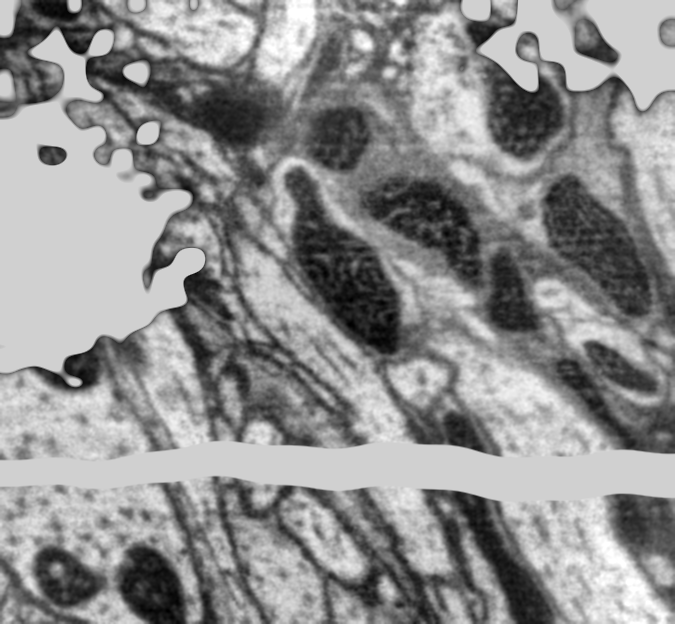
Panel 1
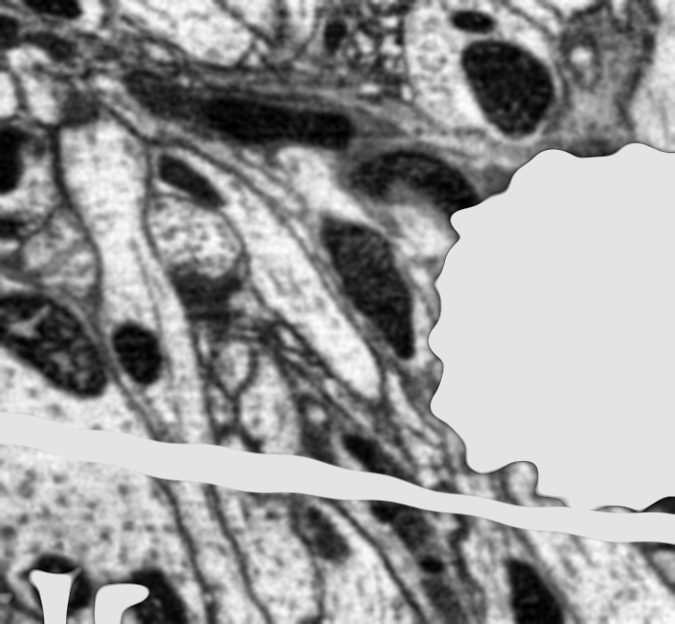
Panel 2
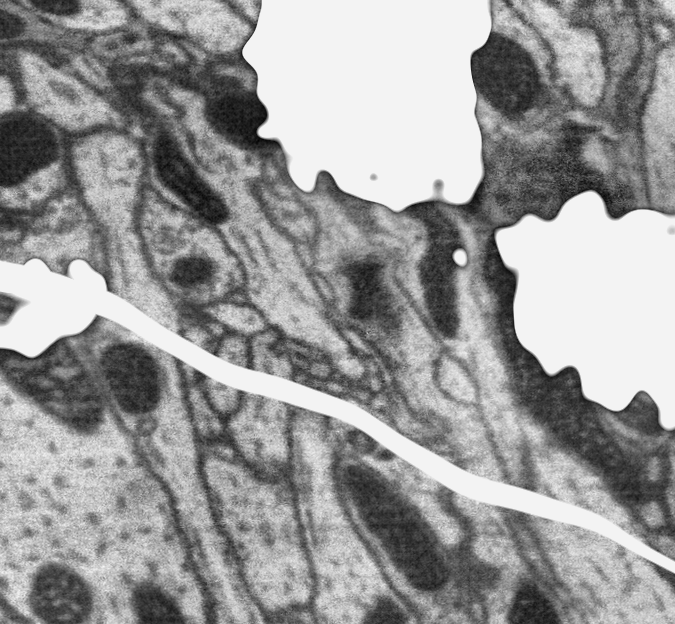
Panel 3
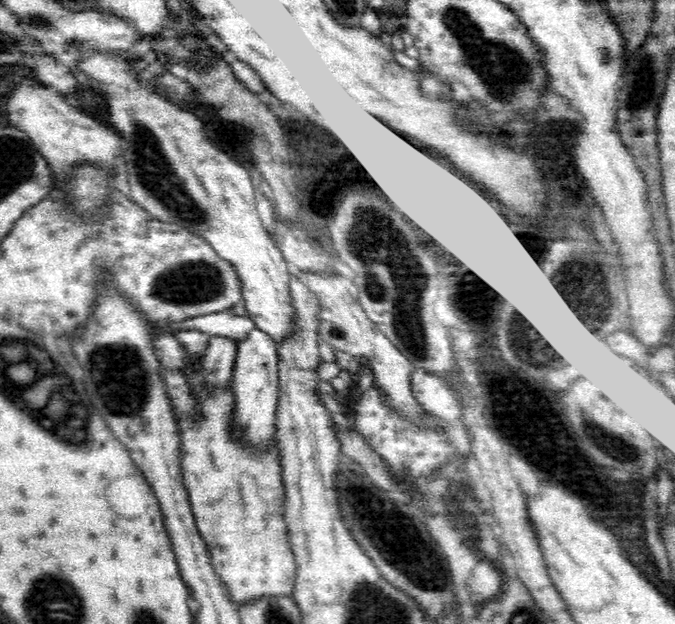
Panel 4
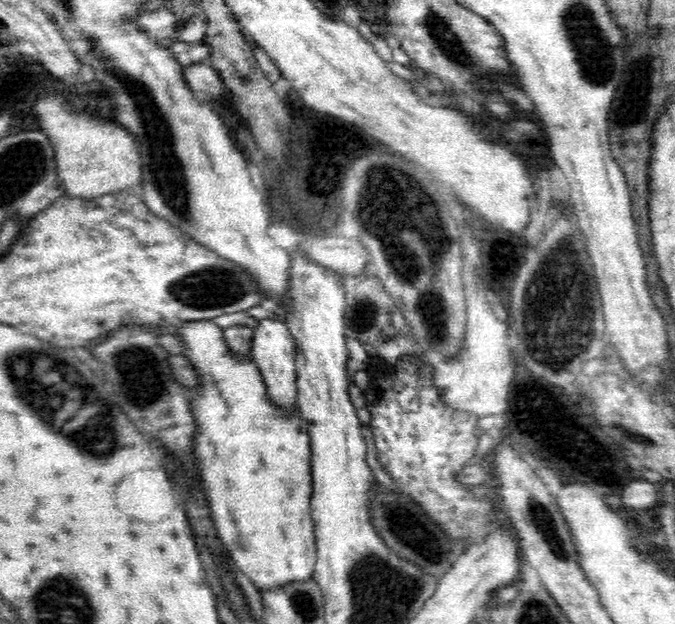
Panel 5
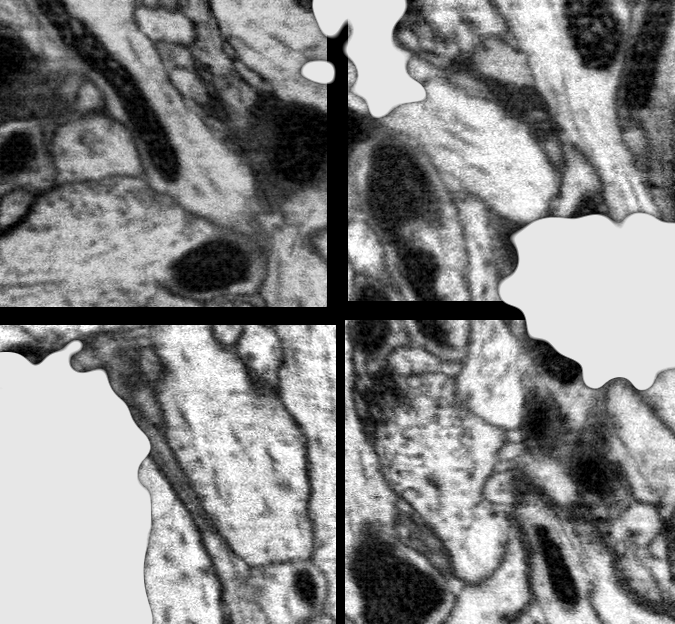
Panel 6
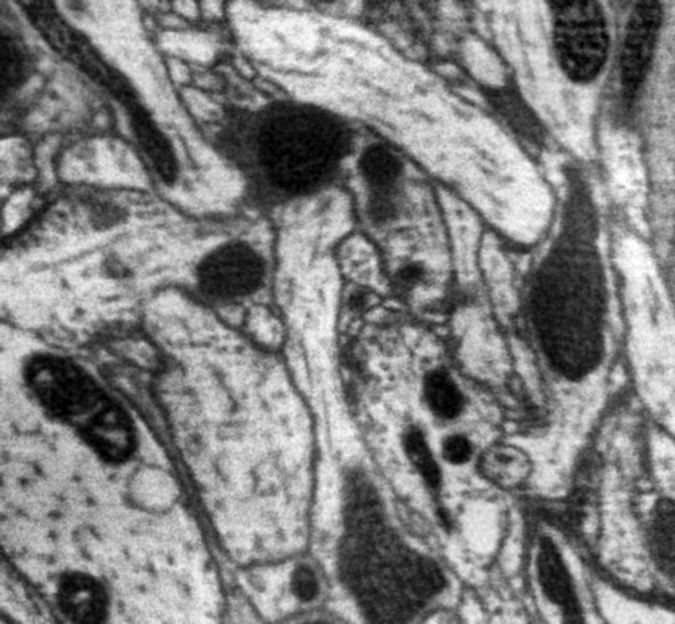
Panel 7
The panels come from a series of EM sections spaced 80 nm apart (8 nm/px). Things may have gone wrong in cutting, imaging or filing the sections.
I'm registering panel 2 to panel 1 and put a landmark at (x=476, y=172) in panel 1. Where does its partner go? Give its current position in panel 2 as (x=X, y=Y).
(x=479, y=163)

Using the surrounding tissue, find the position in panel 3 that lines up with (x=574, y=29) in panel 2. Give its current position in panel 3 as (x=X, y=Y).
(x=576, y=39)

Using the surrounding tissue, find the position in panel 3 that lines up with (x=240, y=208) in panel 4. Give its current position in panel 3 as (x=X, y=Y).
(x=248, y=194)

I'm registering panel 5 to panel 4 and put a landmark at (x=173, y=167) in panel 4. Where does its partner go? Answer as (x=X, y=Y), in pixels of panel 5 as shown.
(x=182, y=171)

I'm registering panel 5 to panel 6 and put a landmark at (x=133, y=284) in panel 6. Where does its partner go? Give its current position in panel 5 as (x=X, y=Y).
(x=142, y=304)

